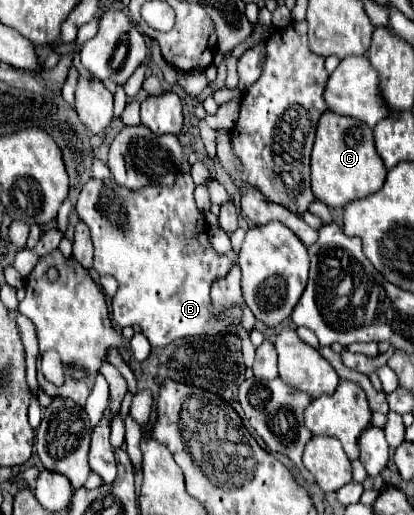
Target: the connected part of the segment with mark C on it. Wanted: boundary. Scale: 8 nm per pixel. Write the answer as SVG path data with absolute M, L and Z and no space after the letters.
M331 110L323 112L317 124L317 136L311 154L311 190L315 198L329 208L343 208L347 206L347 202L365 198L367 194L381 190L385 176L387 168L375 152L371 128L355 118L339 116Z

